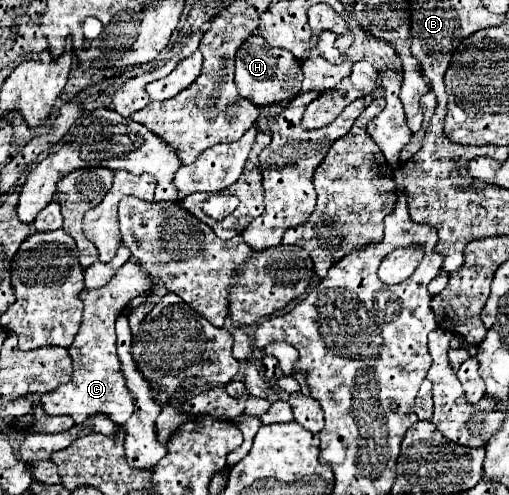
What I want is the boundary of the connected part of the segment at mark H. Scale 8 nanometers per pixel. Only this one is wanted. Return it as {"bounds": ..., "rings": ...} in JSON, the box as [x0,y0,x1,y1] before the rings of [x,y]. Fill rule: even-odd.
{"bounds":[236,36,302,106],"rings":[[[250,36],[236,54],[236,88],[242,98],[248,98],[256,106],[270,106],[286,102],[298,96],[302,84],[300,62],[282,48],[272,48],[262,36]]]}

